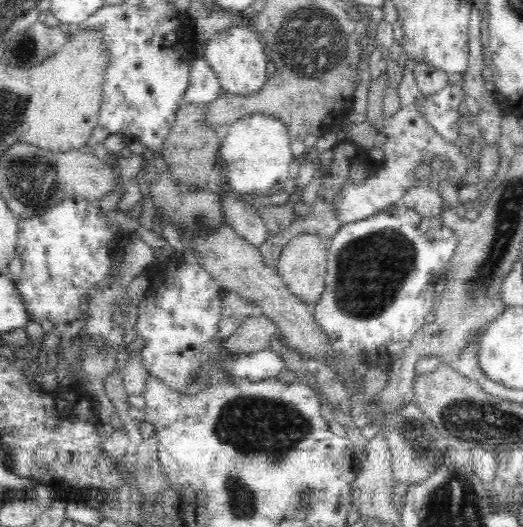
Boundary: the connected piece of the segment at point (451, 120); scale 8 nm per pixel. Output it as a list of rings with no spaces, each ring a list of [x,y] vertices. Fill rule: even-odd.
[[[448,84],[420,102],[420,115],[424,115],[438,134],[451,143],[458,143],[458,122],[464,112],[465,95],[460,85]]]

